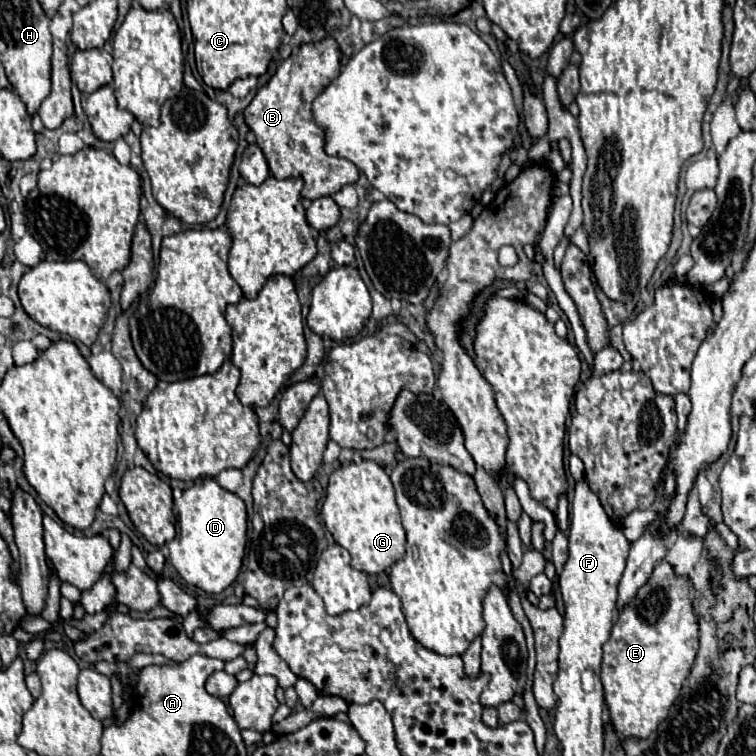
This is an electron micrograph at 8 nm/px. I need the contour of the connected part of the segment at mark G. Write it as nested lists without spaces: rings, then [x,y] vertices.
[[[362,460],[360,464],[340,466],[336,472],[332,472],[320,514],[336,544],[350,552],[352,566],[356,570],[380,574],[394,562],[402,560],[406,552],[406,536],[400,524],[394,488],[390,476],[376,462]]]

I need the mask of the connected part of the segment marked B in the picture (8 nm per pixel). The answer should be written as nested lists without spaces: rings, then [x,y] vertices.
[[[330,36],[320,42],[302,44],[296,54],[278,66],[270,82],[256,90],[256,96],[244,108],[244,120],[256,134],[258,146],[268,160],[270,174],[274,178],[302,178],[302,198],[308,200],[334,196],[342,186],[358,180],[358,168],[350,160],[334,158],[324,152],[326,132],[312,116],[312,102],[326,88],[326,84],[338,76],[340,58],[342,52],[338,42]]]

